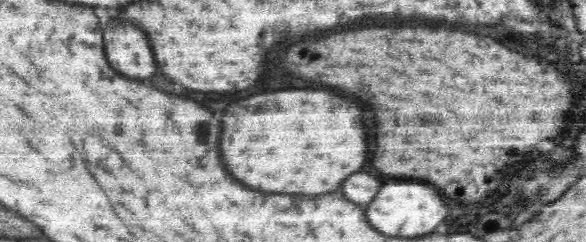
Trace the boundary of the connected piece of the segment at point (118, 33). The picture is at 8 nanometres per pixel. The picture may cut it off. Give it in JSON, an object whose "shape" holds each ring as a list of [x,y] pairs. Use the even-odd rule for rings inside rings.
{"shape":[[[111,23],[105,31],[107,61],[117,73],[125,77],[147,79],[155,73],[155,59],[149,49],[149,41],[139,27],[129,23]]]}

